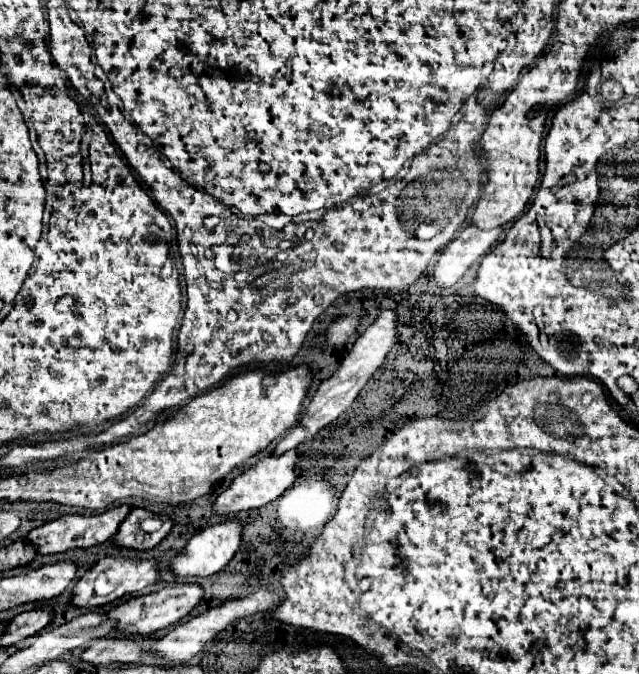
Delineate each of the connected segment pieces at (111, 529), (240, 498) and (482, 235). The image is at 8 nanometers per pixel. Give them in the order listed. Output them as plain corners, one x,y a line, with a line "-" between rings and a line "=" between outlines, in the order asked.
120,504
120,506
112,506
110,510
106,510
98,516
80,516
80,514
60,516
56,520
48,522
48,524
42,524
42,526
34,528
28,534
28,540
36,546
36,550
40,554
54,554
54,552
64,552
64,550
72,550
72,548
88,548
88,546
94,546
94,544
102,544
118,532
120,524
130,514
130,510
132,510
132,506
=
288,450
280,456
276,454
266,454
266,456
260,456
260,460
250,466
248,470
244,470
242,474
238,474
232,484
216,498
214,502
214,510
218,514
226,514
226,516
236,516
238,512
244,512
244,510
252,510
252,508
260,508
260,506
266,506
268,502
276,500
278,496
284,494
286,488
290,488
290,484
294,484
294,466
298,462
298,452
296,450
=
470,224
466,226
458,238
454,238
440,254
436,266
434,266
434,280
442,288
450,288
456,284
464,272
480,260
484,254
492,250
492,246
500,240
504,234
502,228
492,230
480,230
478,226

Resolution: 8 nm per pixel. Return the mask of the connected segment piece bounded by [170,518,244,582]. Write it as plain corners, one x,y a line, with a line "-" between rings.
226,518
220,524
208,526
204,530
200,530
198,534
194,534
188,544
184,546
182,554
178,554
172,564
170,570
176,574
176,580
182,582
188,576
198,576
198,578
208,578
216,572
220,572
230,560
232,556
238,552
240,544
242,544
242,530
244,530
244,522
238,518

